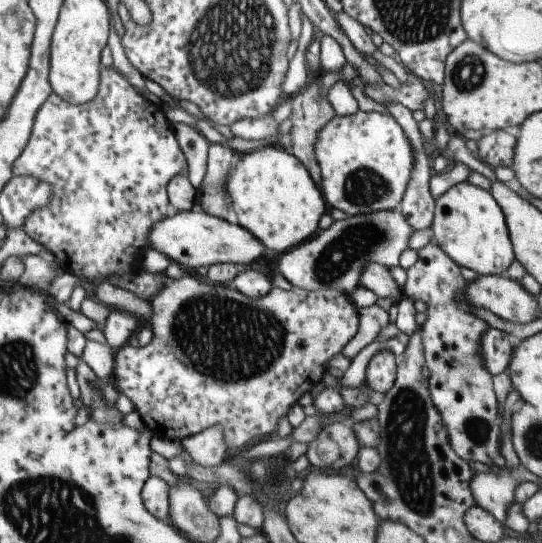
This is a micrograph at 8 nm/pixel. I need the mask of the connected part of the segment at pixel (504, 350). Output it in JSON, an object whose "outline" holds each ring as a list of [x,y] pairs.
{"outline":[[[489,327],[481,336],[481,362],[489,374],[505,372],[513,354],[513,339],[509,334]]]}

